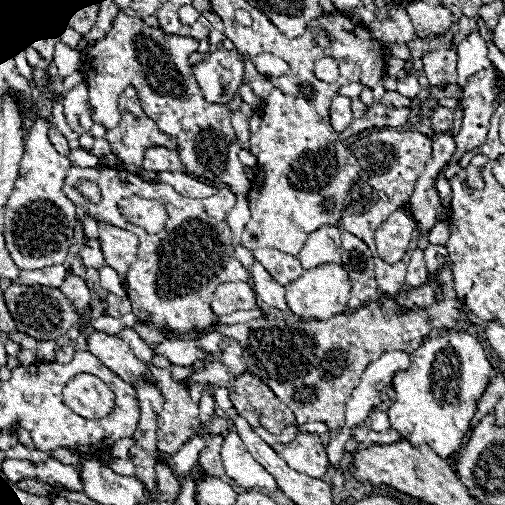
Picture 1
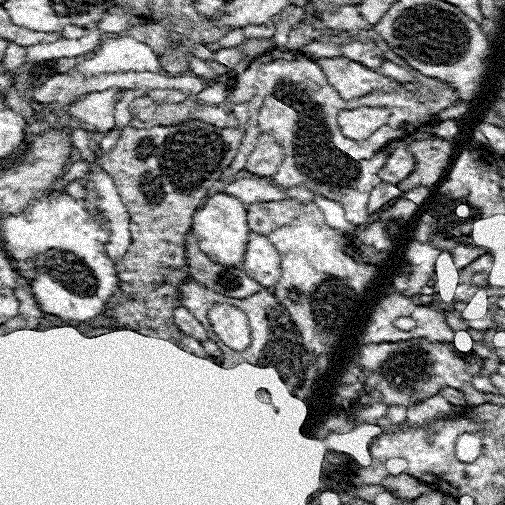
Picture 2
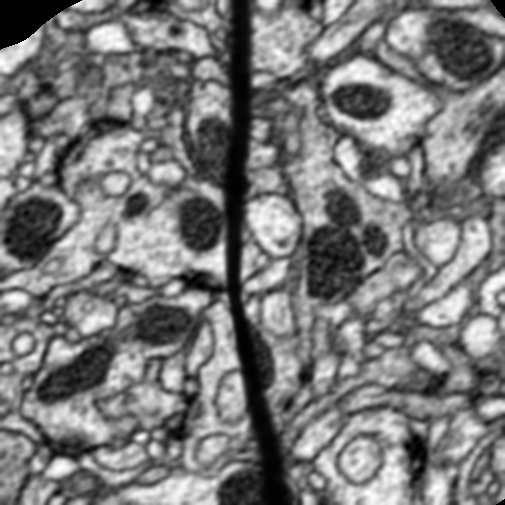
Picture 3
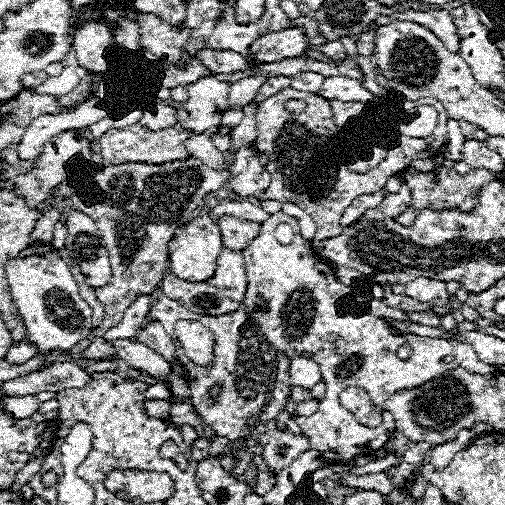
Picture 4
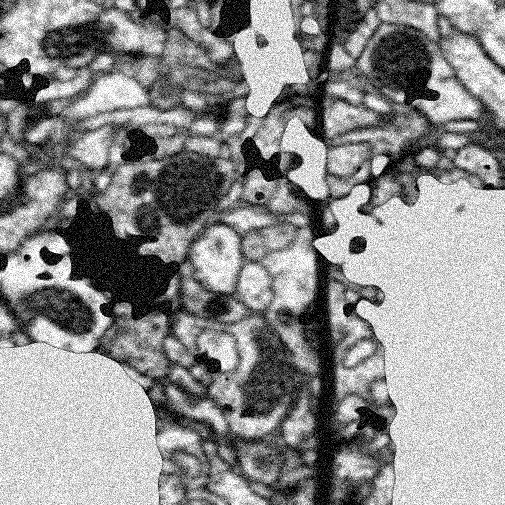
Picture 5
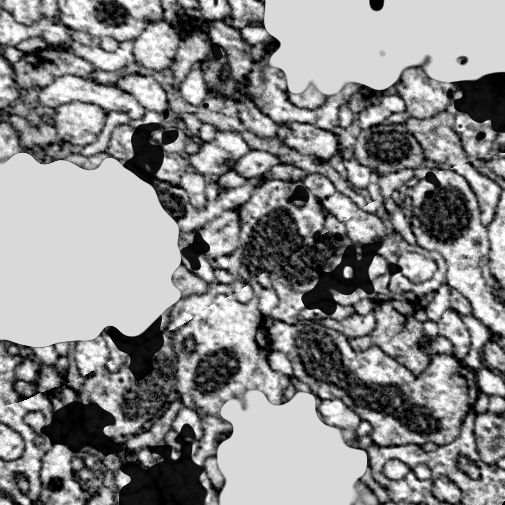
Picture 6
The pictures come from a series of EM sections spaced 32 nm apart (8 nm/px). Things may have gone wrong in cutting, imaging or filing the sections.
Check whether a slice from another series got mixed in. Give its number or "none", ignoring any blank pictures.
none

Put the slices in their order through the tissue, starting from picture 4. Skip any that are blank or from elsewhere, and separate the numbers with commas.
4, 6, 3, 1, 2, 5

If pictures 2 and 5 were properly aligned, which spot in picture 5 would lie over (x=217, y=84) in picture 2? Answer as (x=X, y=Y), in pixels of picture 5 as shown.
(x=208, y=115)

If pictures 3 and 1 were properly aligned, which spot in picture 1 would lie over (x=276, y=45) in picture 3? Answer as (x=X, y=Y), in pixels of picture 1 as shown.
(x=474, y=271)

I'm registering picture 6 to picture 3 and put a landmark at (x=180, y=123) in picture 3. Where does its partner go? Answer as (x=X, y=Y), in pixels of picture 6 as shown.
(x=136, y=439)

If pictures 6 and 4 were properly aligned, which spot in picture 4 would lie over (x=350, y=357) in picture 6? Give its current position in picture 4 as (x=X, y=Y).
(x=407, y=234)

